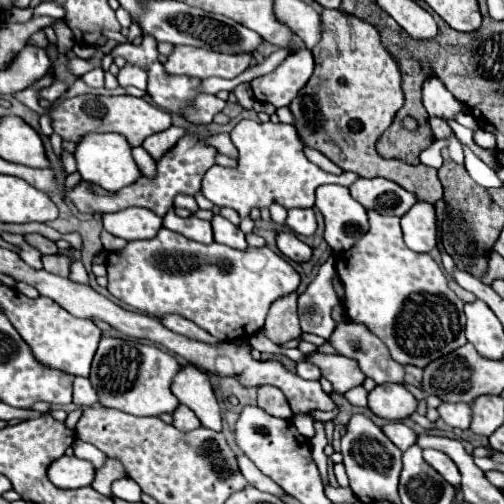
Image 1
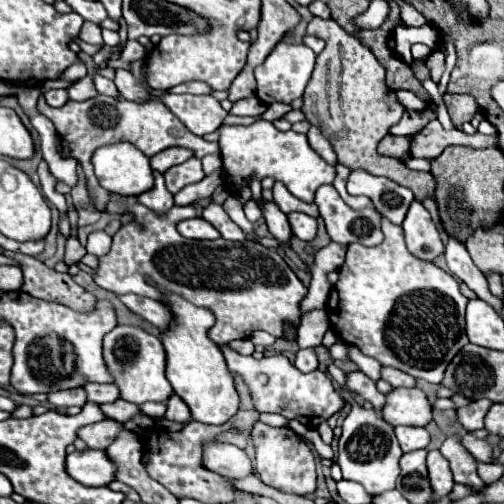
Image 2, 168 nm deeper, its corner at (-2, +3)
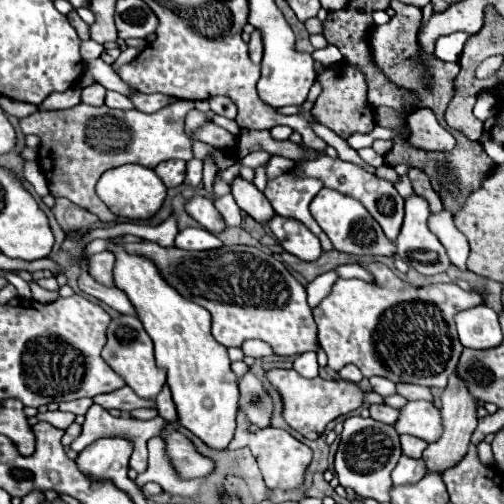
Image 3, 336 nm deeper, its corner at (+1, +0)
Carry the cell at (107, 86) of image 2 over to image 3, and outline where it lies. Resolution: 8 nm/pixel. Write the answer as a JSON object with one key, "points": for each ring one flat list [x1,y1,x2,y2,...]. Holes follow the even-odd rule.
{"points":[[109,91,107,93,107,99,105,99,105,105,107,107,113,107,113,109,135,109,133,101,121,93,115,93,115,91]]}

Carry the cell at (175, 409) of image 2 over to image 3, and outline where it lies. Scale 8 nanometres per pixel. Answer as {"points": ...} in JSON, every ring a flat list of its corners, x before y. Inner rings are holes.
{"points":[[165,385,165,387,161,389,161,393,155,397,155,403,157,403,159,415,161,415,165,421,169,421,169,423,175,423,175,421,177,421,177,409,175,409,175,405,173,405,171,391,169,391,167,385]]}

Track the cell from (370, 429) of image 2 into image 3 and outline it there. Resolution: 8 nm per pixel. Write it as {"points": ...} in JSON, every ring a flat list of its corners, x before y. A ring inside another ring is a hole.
{"points":[[353,415,345,419,341,443,335,455,335,473,341,481,341,485,347,489,353,489,357,495,365,499,375,499,379,503,389,501,389,489,391,489,391,471,395,469,395,463,401,457,401,445,399,435,391,425,379,423,371,417]]}

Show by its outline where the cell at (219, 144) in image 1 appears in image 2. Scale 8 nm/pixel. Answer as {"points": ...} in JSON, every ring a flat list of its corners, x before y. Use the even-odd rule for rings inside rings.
{"points":[[164,148,162,152,158,152,156,156,150,158,150,164,152,164,154,170,166,172,168,168,182,164,192,156,194,156,194,152,190,152,190,148]]}

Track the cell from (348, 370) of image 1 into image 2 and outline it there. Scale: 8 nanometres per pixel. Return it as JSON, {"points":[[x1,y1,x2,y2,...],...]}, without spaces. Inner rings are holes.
{"points":[[356,370,356,372,348,372,346,374,346,388,352,394,362,396,364,400,368,400,376,410,380,410,384,406,384,394,376,390,374,380,370,380,364,372]]}

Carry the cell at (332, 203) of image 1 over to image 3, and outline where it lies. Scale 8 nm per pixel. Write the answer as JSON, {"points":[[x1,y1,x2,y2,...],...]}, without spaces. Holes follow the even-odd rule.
{"points":[[321,189,317,197,311,201,311,215,319,223,319,227,327,233,333,247,341,253,353,255,353,257,393,257,397,253,397,247,393,241,389,241,379,227,379,223,371,217,371,213,353,197,347,197,333,189]]}

